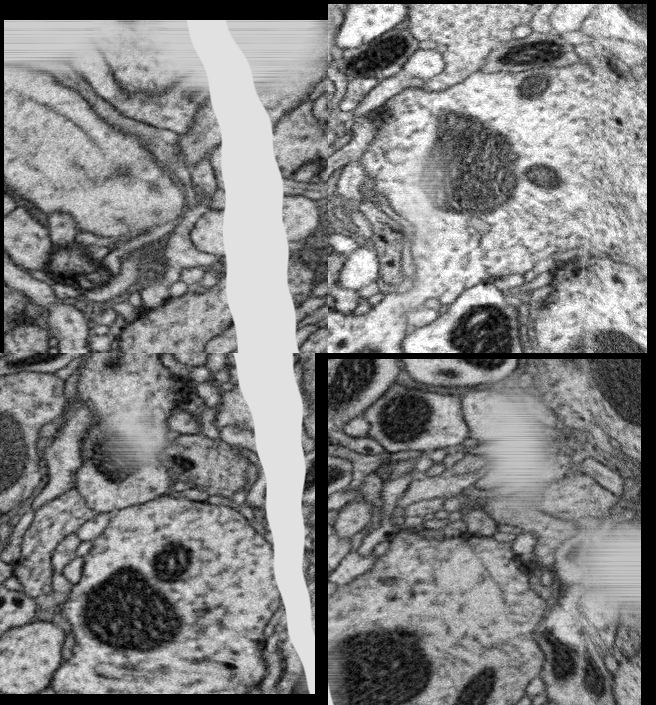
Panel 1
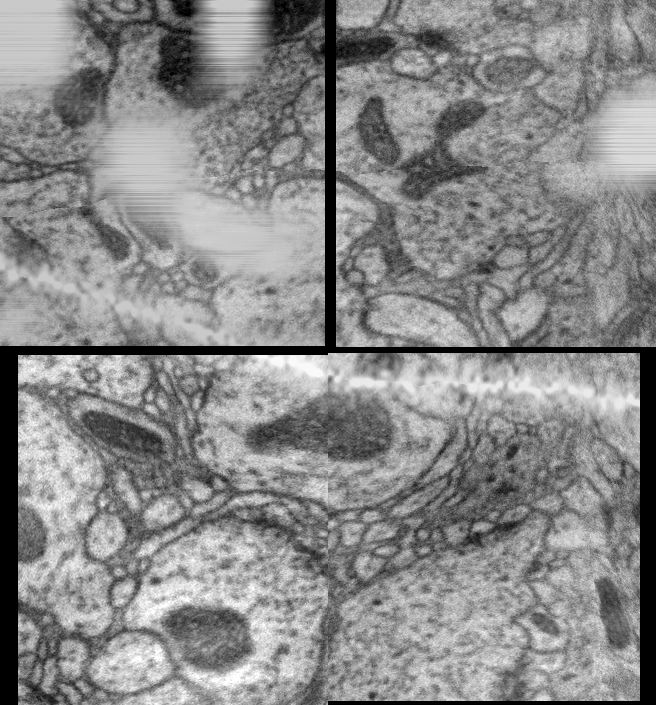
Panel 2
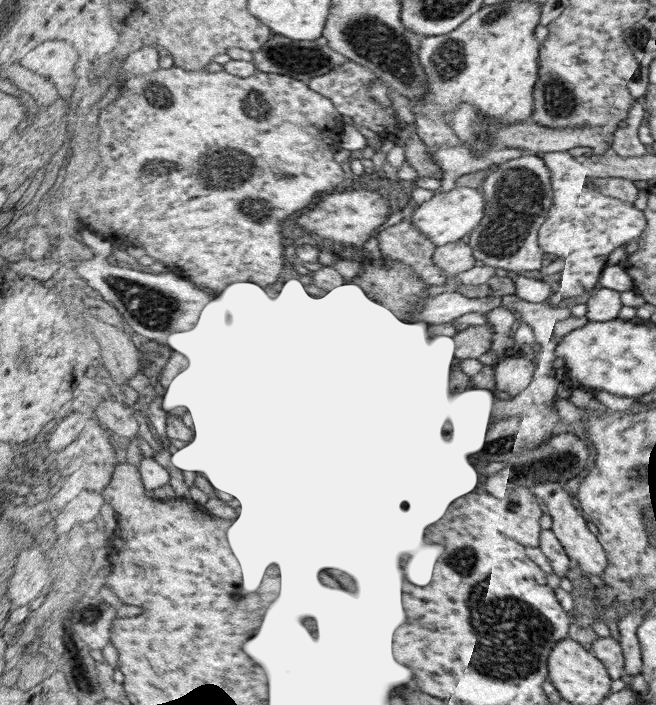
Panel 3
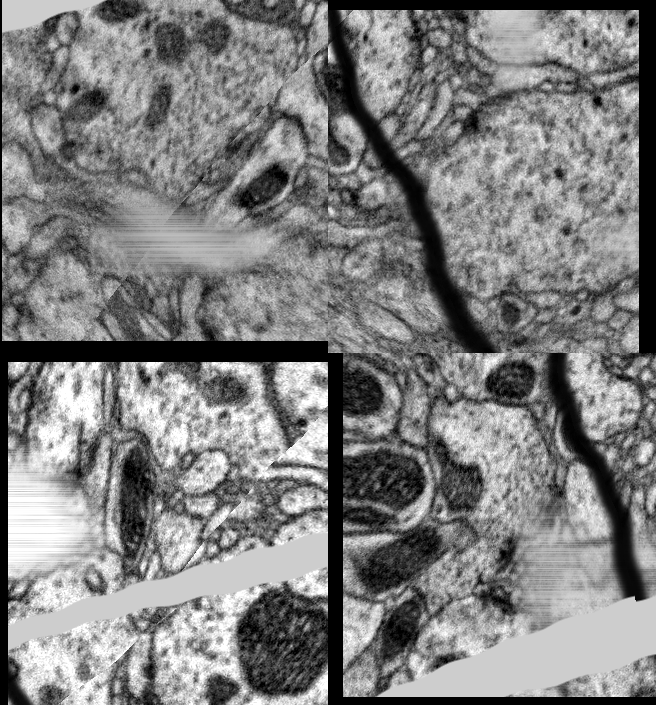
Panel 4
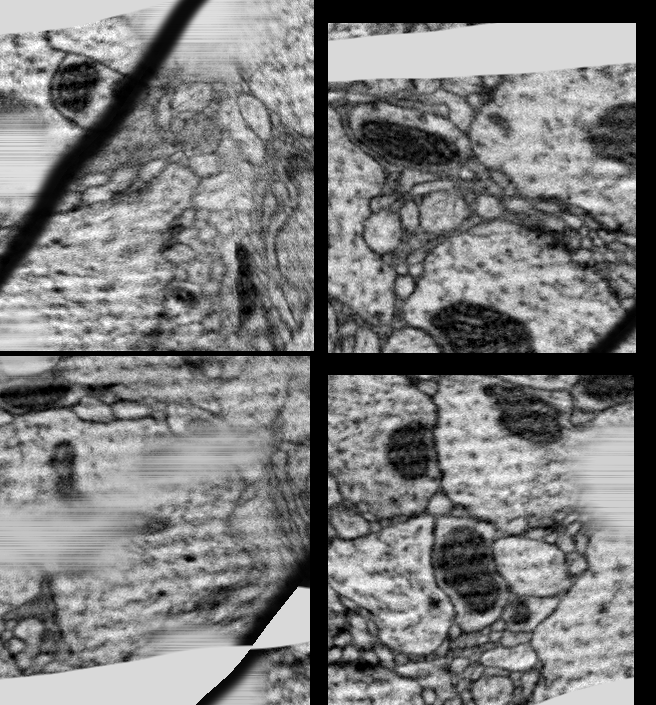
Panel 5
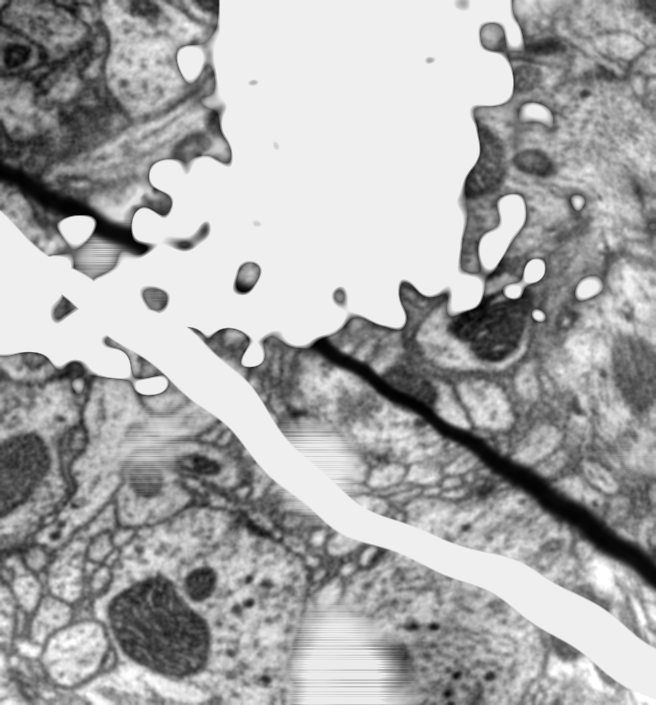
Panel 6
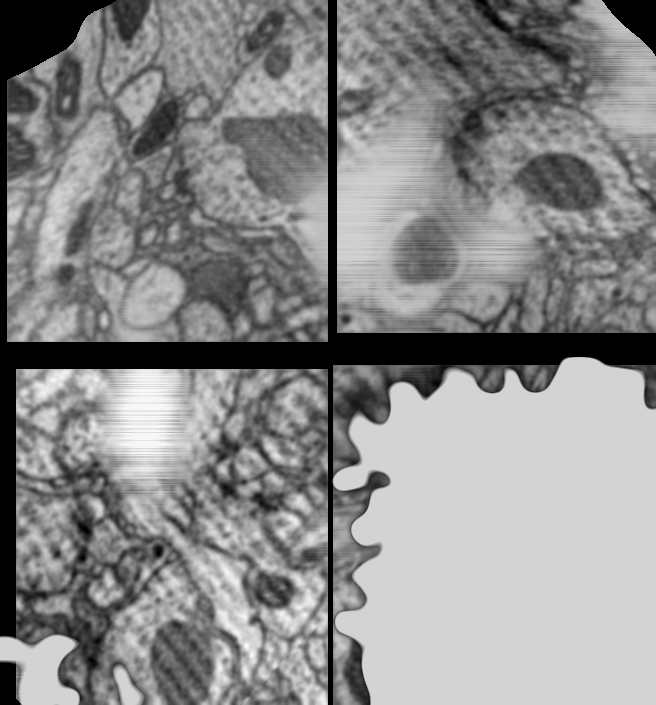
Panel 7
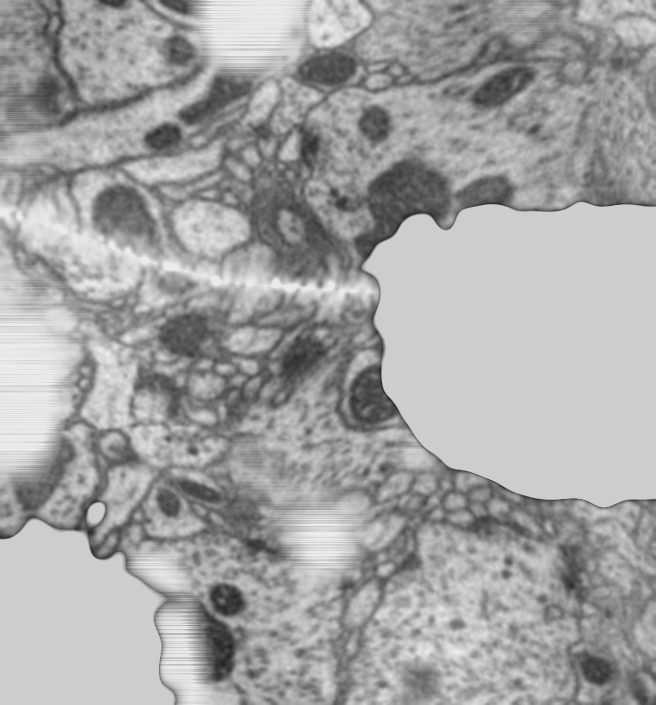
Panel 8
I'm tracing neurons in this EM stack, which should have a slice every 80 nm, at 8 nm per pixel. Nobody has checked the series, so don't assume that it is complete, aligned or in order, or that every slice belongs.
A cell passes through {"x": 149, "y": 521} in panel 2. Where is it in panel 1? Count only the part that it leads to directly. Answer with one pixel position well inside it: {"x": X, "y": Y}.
{"x": 128, "y": 388}

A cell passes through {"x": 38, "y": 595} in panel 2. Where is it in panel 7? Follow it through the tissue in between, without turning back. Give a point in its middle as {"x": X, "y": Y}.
{"x": 159, "y": 675}

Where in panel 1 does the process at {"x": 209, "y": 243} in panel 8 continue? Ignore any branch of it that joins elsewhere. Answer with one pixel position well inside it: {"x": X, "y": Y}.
{"x": 217, "y": 233}

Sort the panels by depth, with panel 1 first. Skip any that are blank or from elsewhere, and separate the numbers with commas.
1, 7, 6, 8, 3, 4, 5, 2

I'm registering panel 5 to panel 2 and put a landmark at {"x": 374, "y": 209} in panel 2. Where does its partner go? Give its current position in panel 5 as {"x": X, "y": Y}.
{"x": 35, "y": 577}

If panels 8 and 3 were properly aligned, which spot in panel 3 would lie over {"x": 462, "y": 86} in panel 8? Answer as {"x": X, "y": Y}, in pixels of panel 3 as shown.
{"x": 179, "y": 82}

